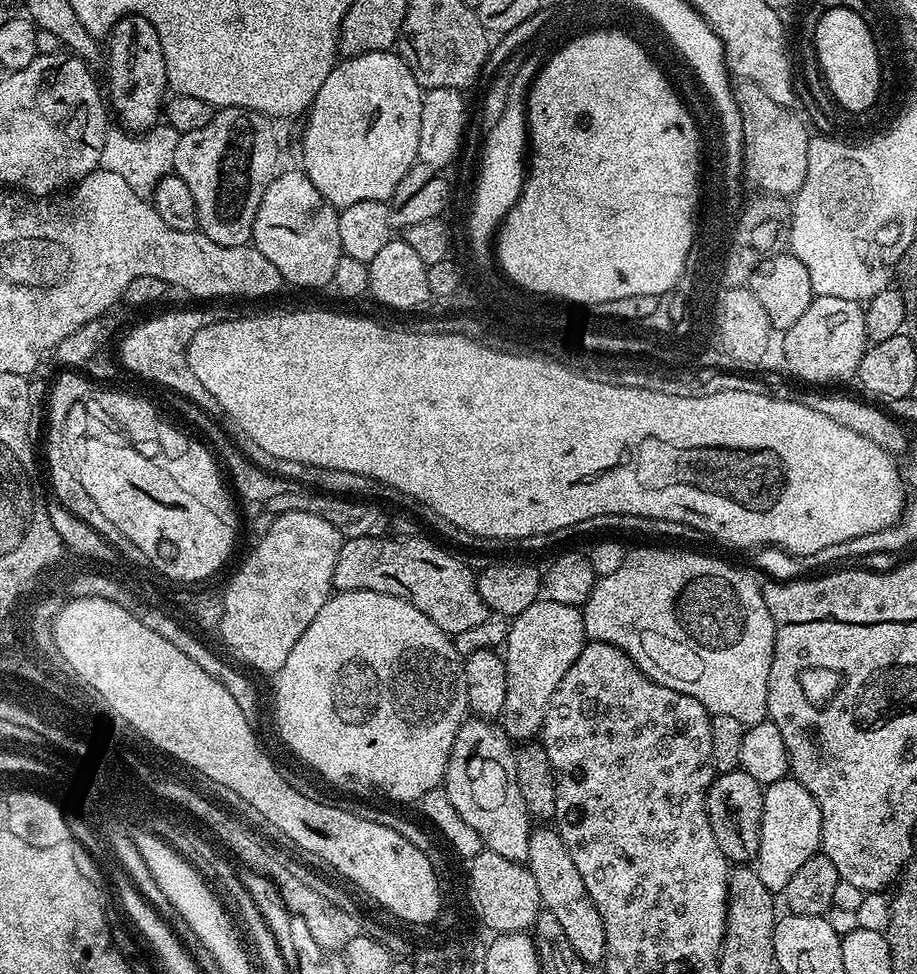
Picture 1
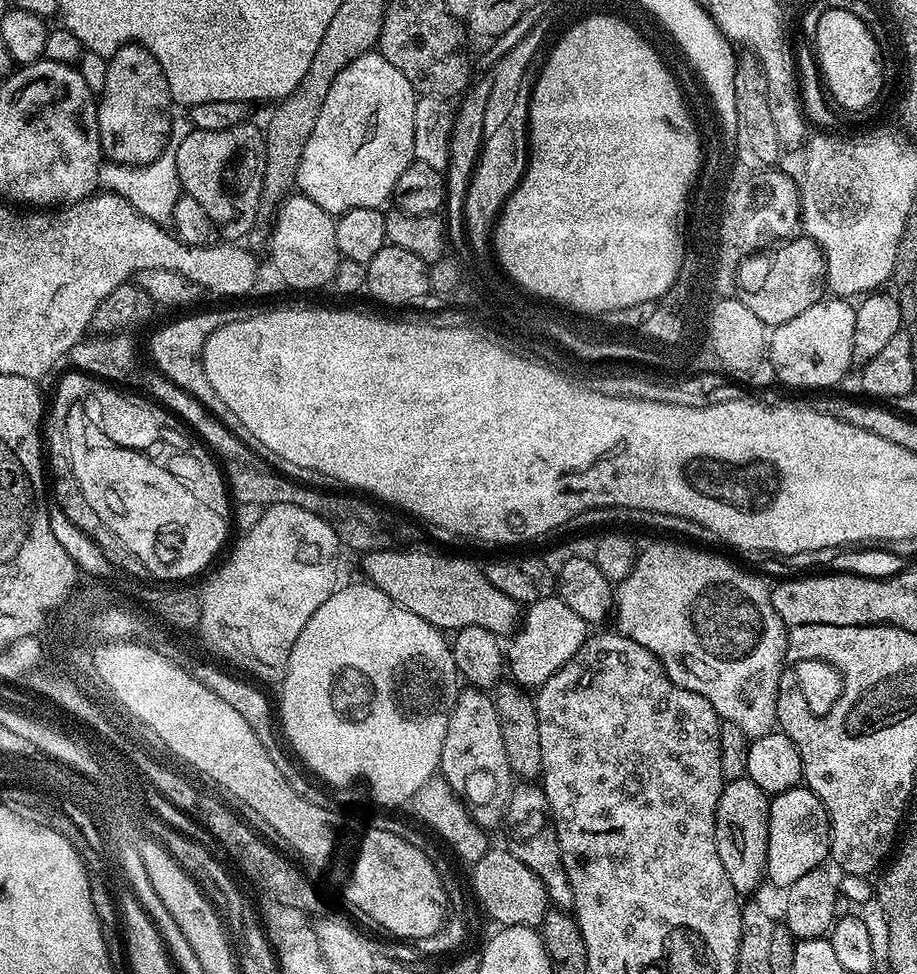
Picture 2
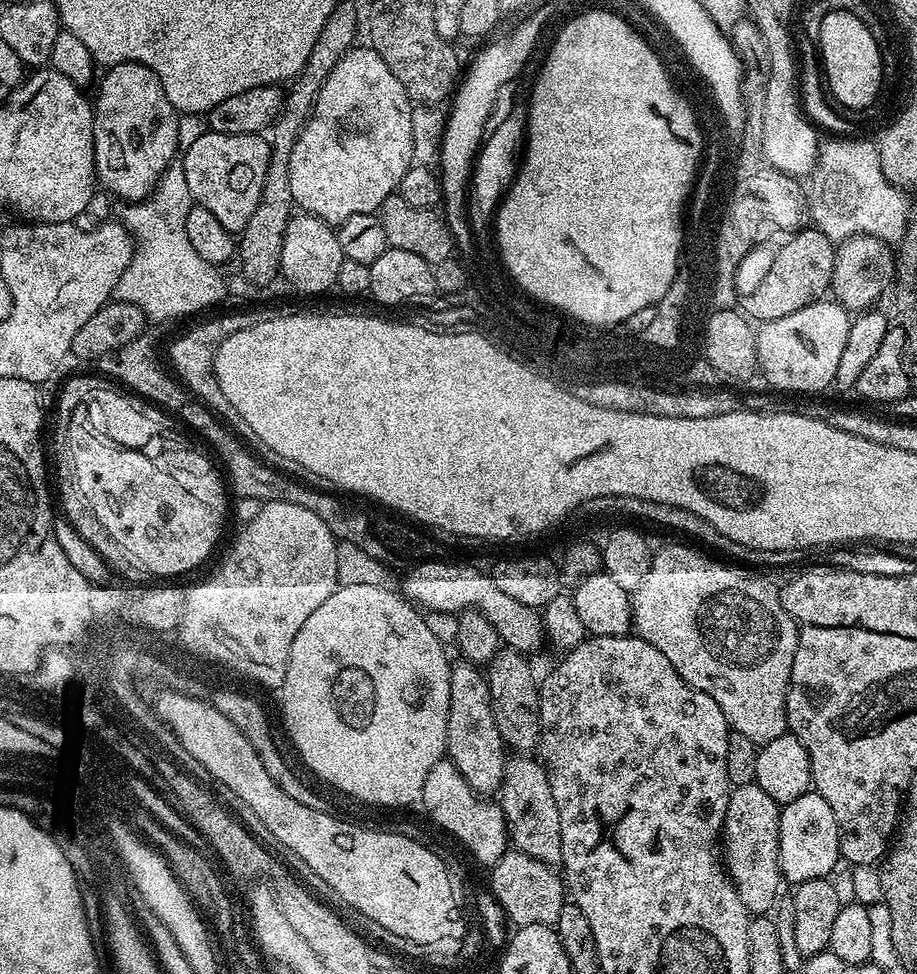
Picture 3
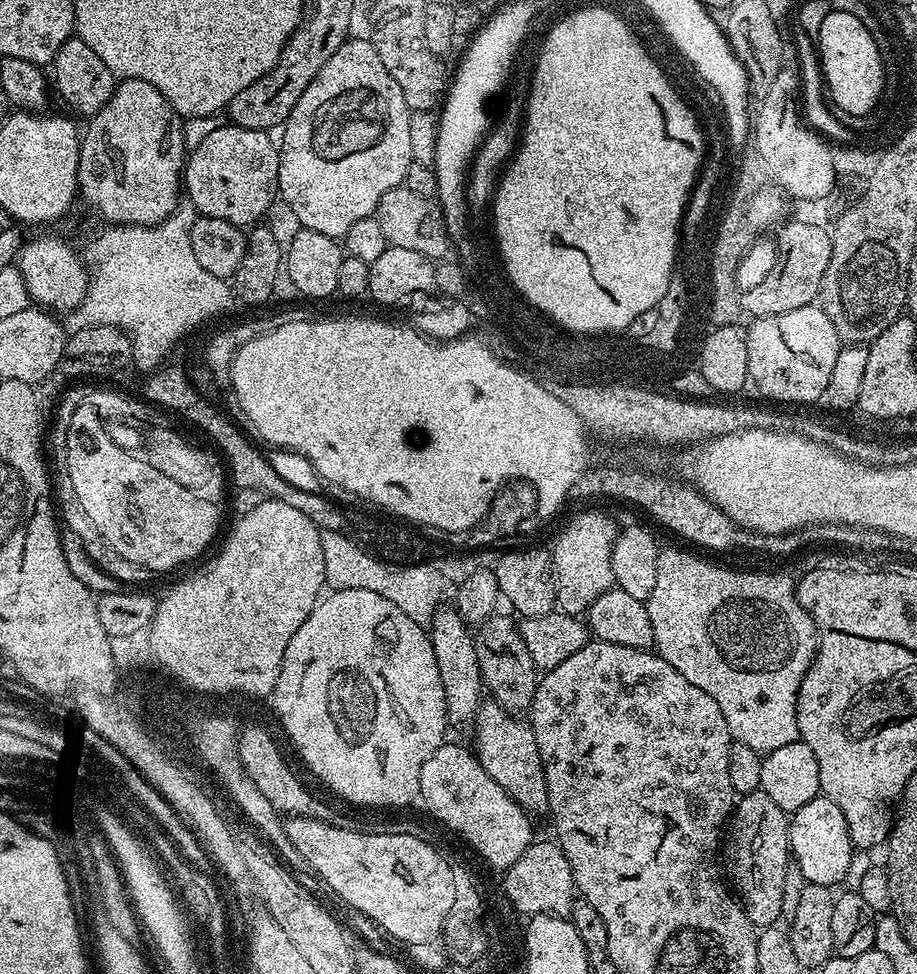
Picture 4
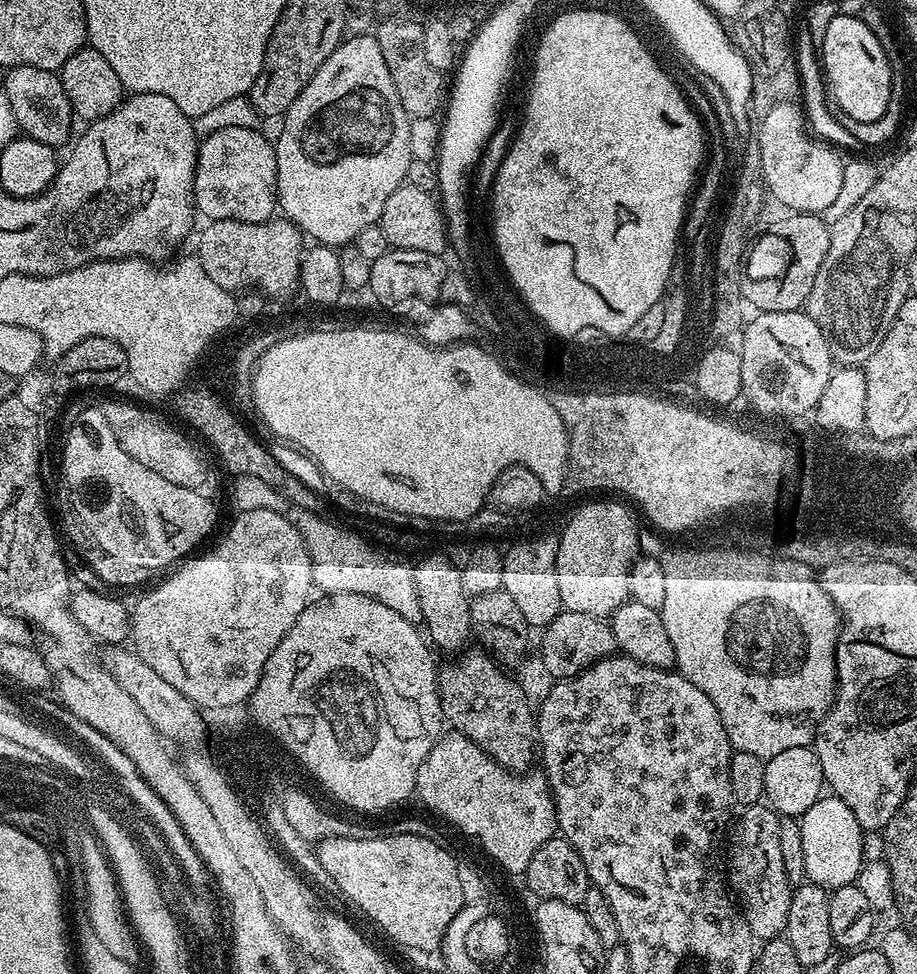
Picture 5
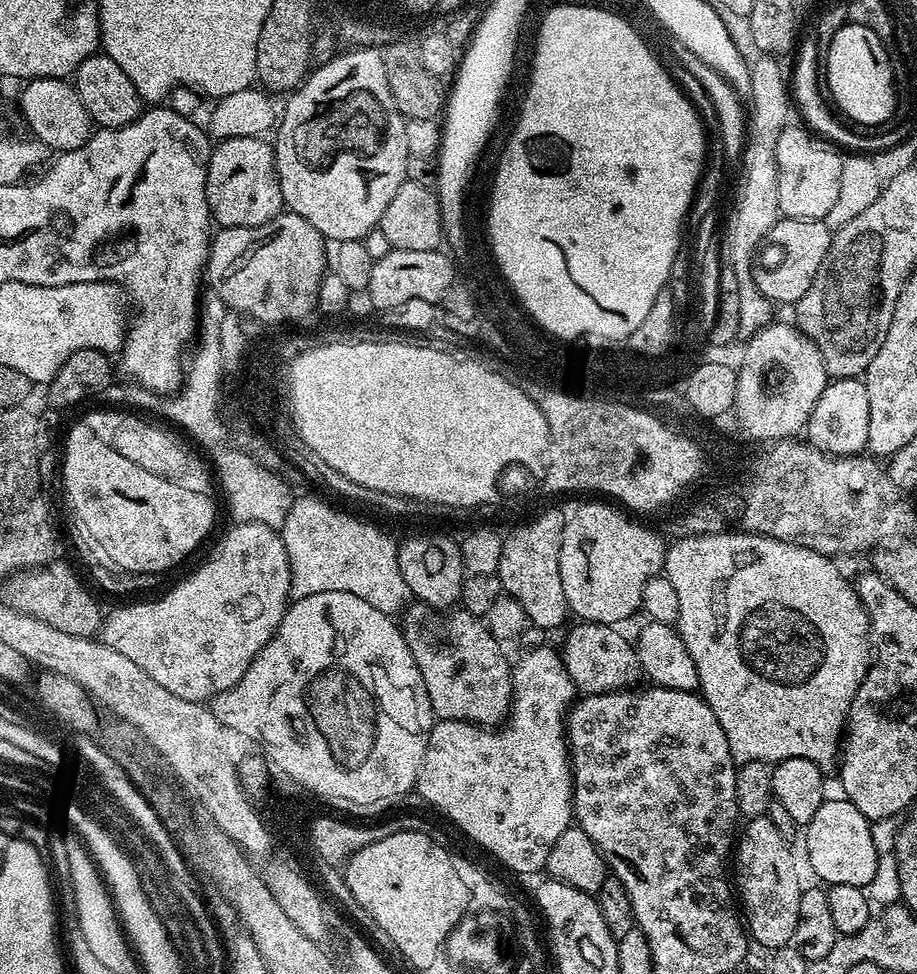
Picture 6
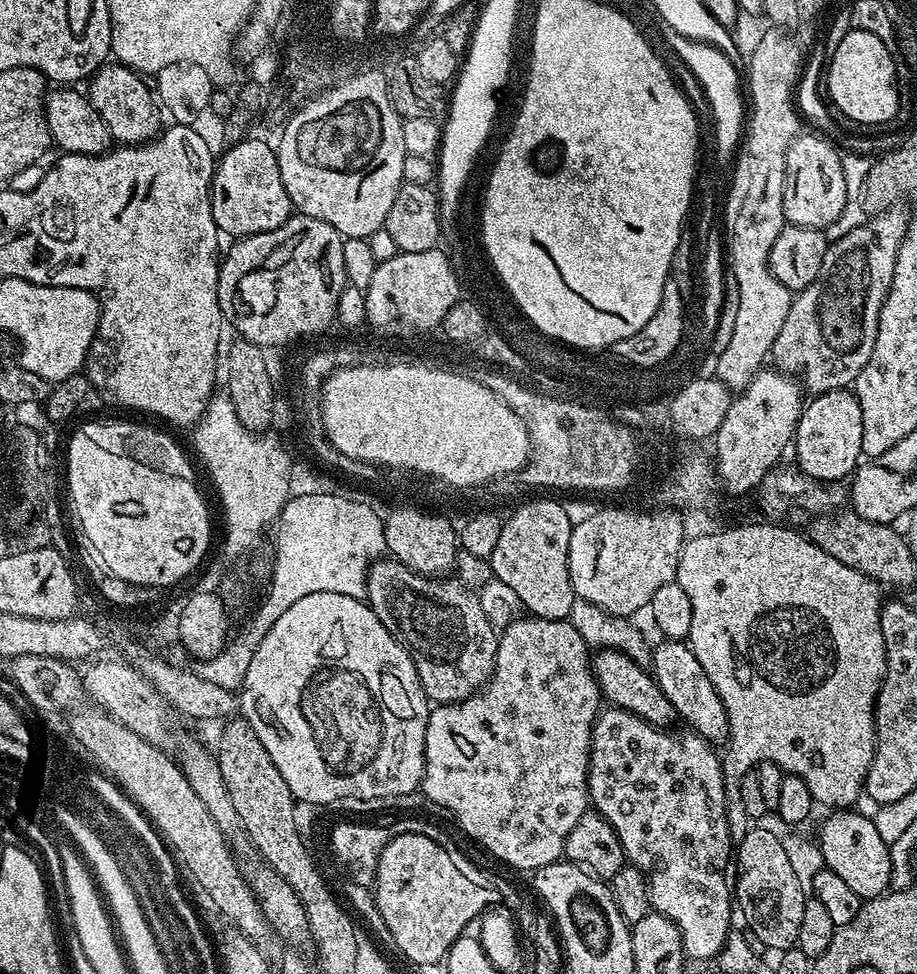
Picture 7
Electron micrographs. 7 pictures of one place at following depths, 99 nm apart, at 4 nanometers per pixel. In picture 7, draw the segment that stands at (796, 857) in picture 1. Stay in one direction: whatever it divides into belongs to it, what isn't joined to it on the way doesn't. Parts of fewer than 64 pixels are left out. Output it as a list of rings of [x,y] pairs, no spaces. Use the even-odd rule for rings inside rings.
[[[836,810],[820,828],[818,845],[824,859],[824,867],[834,870],[838,878],[844,879],[854,894],[858,894],[861,901],[872,900],[876,896],[883,896],[889,891],[891,882],[891,854],[890,845],[878,836],[875,822],[871,815],[863,816],[857,810]]]

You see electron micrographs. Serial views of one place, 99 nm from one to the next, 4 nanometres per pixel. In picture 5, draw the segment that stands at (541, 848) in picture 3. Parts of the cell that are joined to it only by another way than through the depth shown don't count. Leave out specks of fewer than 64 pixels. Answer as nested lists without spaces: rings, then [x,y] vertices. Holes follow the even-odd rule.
[[[464,650],[455,657],[453,664],[439,669],[438,683],[440,685],[440,714],[445,725],[448,724],[453,733],[470,738],[494,762],[498,762],[506,770],[524,774],[533,767],[534,749],[537,747],[536,712],[534,704],[528,701],[524,688],[516,680],[511,680],[509,674],[484,650],[468,652]]]

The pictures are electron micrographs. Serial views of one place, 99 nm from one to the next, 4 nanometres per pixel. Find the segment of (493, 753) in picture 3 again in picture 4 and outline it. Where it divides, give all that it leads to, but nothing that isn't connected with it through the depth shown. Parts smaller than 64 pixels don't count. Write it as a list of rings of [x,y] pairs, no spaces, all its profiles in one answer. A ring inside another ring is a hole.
[[[440,606],[433,615],[428,637],[434,646],[434,658],[438,658],[438,670],[442,674],[442,690],[448,703],[448,727],[471,729],[476,723],[476,712],[482,703],[480,694],[485,691],[481,680],[476,641],[469,625],[452,606]]]

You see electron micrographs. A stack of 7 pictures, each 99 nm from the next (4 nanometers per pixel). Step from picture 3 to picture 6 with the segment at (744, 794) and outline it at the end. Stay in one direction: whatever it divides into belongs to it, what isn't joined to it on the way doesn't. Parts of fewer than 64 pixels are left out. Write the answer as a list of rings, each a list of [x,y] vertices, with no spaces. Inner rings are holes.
[[[766,815],[749,819],[744,833],[734,844],[734,888],[746,921],[746,932],[753,940],[775,950],[791,945],[794,926],[798,926],[800,890],[794,878],[794,858],[790,840],[778,834]]]

